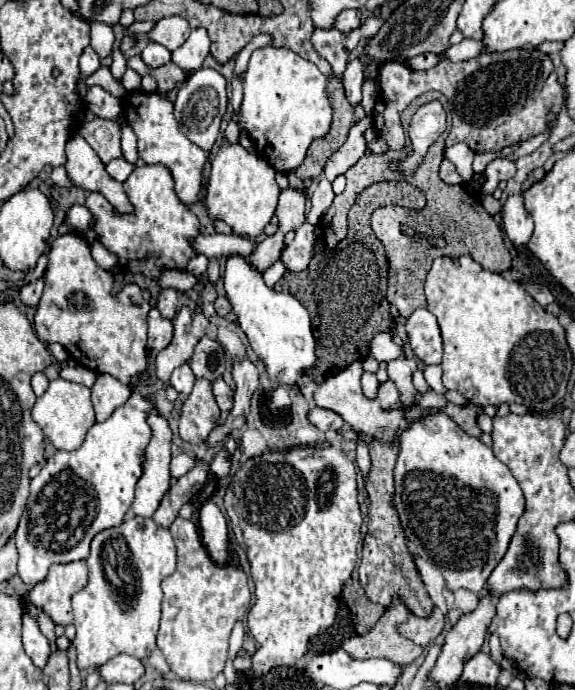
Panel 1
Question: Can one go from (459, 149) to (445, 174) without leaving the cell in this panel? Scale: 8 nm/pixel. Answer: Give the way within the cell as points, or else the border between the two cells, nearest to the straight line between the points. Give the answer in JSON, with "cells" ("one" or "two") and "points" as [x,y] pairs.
{"cells":"two","points":[[445,157],[448,160],[450,160],[452,164],[454,164],[456,170],[458,171],[458,174],[460,174],[463,181]]}

